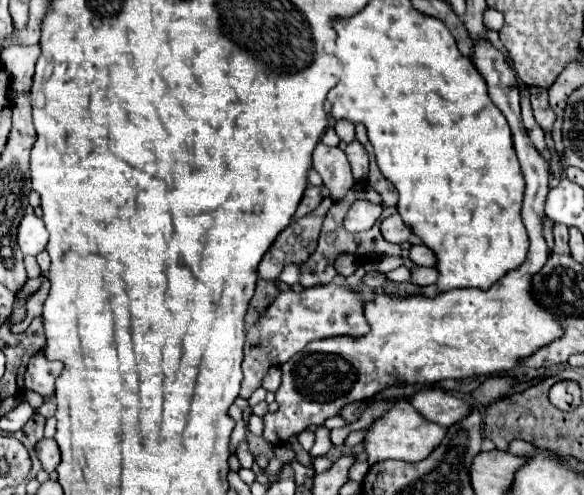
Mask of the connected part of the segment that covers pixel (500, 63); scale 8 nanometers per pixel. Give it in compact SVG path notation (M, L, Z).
M472 39L474 51L472 61L478 69L478 73L484 77L488 85L490 99L494 105L504 113L508 119L508 125L512 129L514 149L522 167L522 175L526 179L526 191L522 201L522 221L530 237L530 249L526 255L526 261L518 267L508 271L502 279L498 279L490 289L450 289L446 293L438 293L436 297L426 295L404 295L404 297L392 297L392 295L376 295L372 301L364 303L364 315L370 325L370 333L362 337L350 337L350 335L338 335L328 339L316 339L310 341L304 351L296 353L288 363L282 365L282 385L276 393L276 401L280 409L276 413L267 413L262 417L264 421L264 439L282 445L290 435L302 433L310 425L322 425L328 417L334 417L340 413L340 409L352 401L364 401L374 399L382 391L394 387L396 383L408 383L408 385L434 385L444 379L466 379L466 377L478 377L478 375L494 375L494 373L508 373L518 359L532 355L538 347L544 347L546 343L554 341L562 333L560 323L530 299L530 279L536 275L546 259L548 259L548 245L544 239L544 201L548 195L548 181L550 181L550 163L540 155L540 151L530 141L522 117L520 117L520 101L518 101L518 79L504 55L488 41L488 39Z

